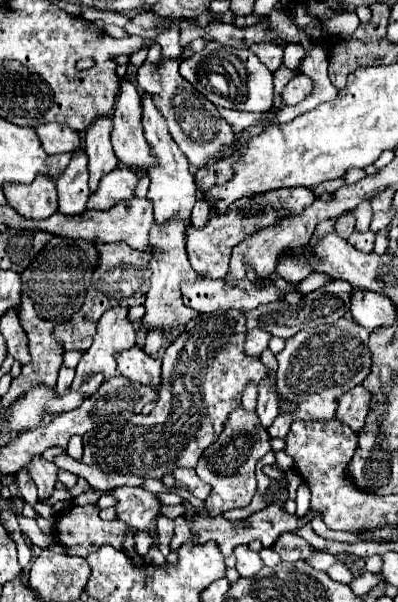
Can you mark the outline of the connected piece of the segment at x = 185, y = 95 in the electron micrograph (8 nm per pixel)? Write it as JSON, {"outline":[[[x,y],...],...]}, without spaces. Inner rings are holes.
{"outline":[[[157,43],[151,45],[147,61],[143,63],[143,67],[139,67],[137,83],[147,93],[155,93],[155,97],[159,97],[159,109],[163,109],[169,133],[175,139],[175,143],[191,143],[195,137],[205,143],[211,143],[211,141],[223,143],[223,147],[235,145],[235,139],[237,139],[235,129],[217,113],[215,105],[207,101],[207,97],[203,97],[197,89],[193,89],[189,81],[181,77],[179,61],[171,57],[163,57],[161,47]]]}

